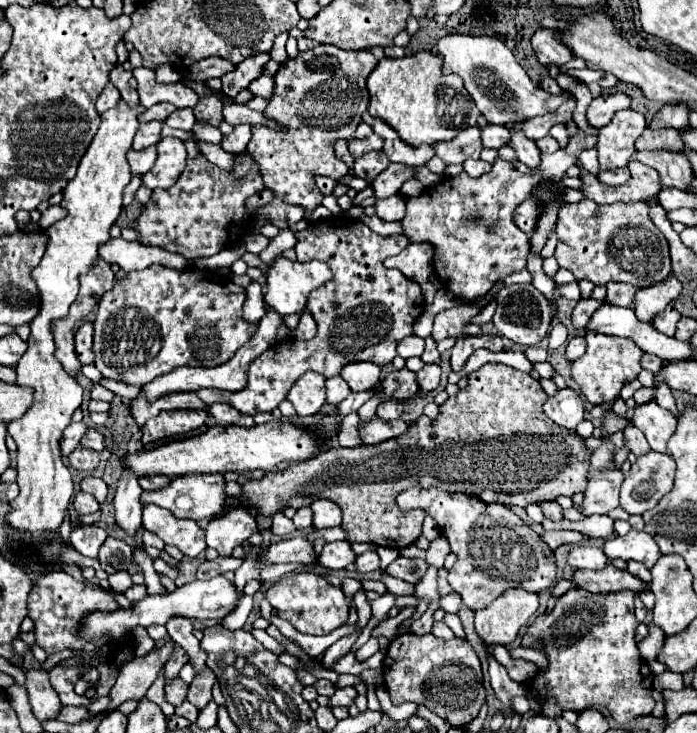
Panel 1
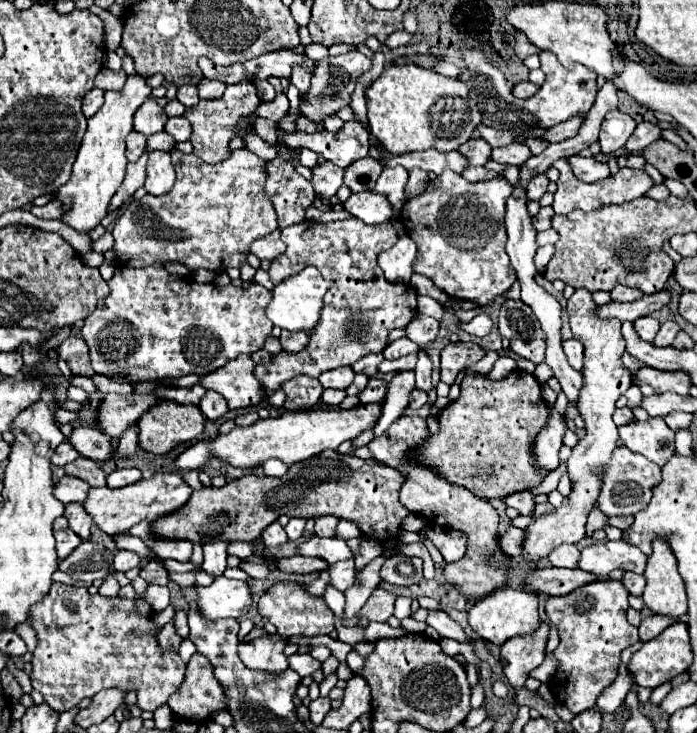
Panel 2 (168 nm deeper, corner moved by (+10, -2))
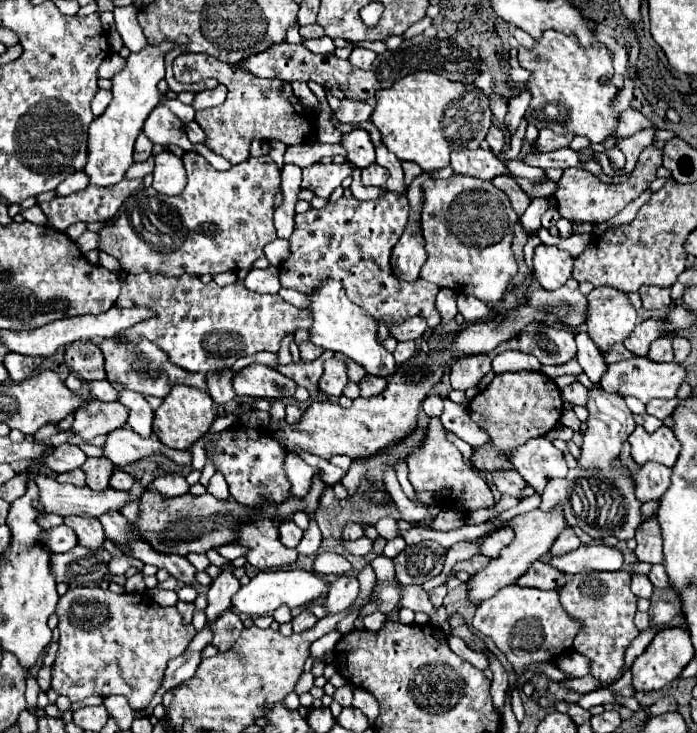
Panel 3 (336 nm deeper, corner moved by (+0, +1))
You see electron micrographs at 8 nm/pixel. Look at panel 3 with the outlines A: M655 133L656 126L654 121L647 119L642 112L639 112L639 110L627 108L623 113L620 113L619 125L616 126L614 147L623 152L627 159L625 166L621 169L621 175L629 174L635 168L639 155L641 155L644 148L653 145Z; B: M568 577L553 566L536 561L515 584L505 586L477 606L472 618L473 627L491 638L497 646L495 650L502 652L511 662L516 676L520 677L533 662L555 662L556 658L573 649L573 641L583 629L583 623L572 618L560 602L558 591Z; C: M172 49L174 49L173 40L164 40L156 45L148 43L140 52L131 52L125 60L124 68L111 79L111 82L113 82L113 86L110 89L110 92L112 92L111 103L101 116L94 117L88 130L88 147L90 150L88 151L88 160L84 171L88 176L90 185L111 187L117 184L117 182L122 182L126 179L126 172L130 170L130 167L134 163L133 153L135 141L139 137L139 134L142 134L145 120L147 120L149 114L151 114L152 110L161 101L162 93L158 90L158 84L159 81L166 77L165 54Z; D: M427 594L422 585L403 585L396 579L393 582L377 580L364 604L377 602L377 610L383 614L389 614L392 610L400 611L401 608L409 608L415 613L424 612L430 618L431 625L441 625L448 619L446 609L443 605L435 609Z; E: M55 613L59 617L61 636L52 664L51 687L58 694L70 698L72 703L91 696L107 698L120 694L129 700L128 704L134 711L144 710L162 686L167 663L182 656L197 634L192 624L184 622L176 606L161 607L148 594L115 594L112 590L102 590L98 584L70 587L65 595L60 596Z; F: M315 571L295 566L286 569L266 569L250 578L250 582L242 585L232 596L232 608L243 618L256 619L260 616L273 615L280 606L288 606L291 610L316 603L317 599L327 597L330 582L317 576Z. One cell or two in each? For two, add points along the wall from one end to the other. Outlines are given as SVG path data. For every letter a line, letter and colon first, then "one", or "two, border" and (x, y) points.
A: two, border (654, 126), (640, 129), (626, 137), (616, 137)
B: two, border (515, 583), (522, 586), (555, 589), (557, 591)
C: one
D: one
E: one
F: one

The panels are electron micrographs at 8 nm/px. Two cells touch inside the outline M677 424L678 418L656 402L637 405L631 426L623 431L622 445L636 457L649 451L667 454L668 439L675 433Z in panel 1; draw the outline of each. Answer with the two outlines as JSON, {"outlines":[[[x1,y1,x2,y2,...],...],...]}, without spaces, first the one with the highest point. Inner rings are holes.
{"outlines":[[[656,402,637,405,631,417,631,425,645,434,652,451,667,454,668,439,677,428,678,418]],[[627,426,623,431,623,441,622,445,625,446,631,454,634,454,636,457,641,457,651,450,651,446,646,440,645,434,637,429,637,427]]]}

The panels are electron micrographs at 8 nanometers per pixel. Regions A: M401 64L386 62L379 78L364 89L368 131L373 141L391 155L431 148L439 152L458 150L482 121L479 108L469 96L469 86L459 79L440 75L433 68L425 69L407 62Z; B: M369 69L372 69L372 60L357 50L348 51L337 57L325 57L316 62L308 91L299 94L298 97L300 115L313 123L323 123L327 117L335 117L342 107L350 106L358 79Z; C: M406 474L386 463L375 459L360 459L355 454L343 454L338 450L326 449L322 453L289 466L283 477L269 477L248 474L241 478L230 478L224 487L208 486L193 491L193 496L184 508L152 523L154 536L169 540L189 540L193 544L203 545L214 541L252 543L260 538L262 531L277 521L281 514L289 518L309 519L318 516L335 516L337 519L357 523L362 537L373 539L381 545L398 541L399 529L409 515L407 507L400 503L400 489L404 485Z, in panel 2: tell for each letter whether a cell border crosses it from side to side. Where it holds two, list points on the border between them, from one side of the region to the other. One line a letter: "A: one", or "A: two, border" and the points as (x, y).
A: one
B: one
C: one

